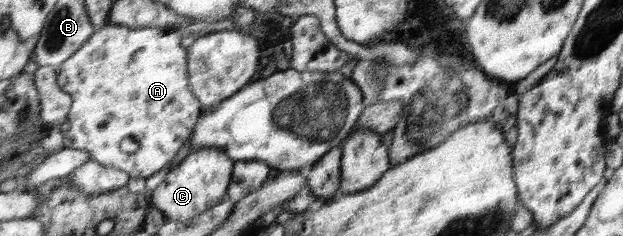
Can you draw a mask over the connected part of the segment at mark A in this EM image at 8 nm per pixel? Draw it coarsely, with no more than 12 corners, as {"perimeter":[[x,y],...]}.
{"perimeter":[[107,25],[57,68],[63,145],[148,179],[201,102],[171,28]]}

